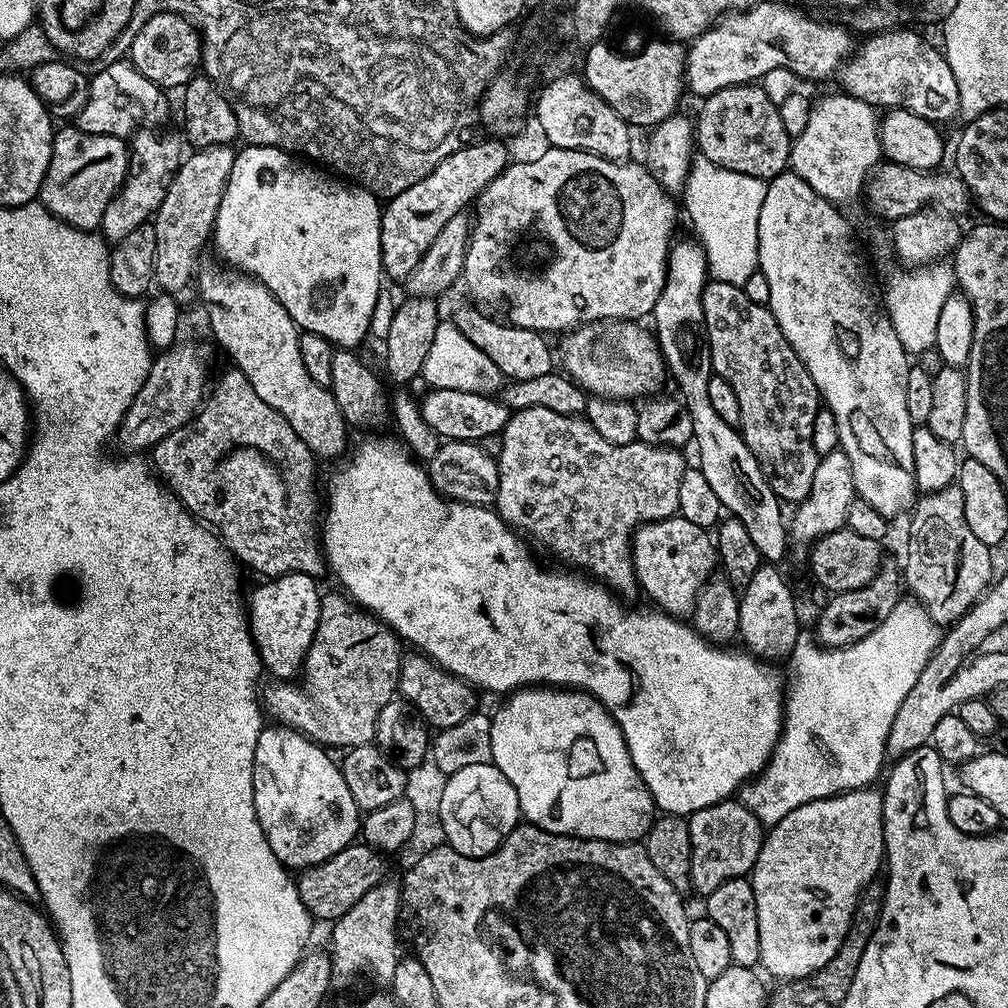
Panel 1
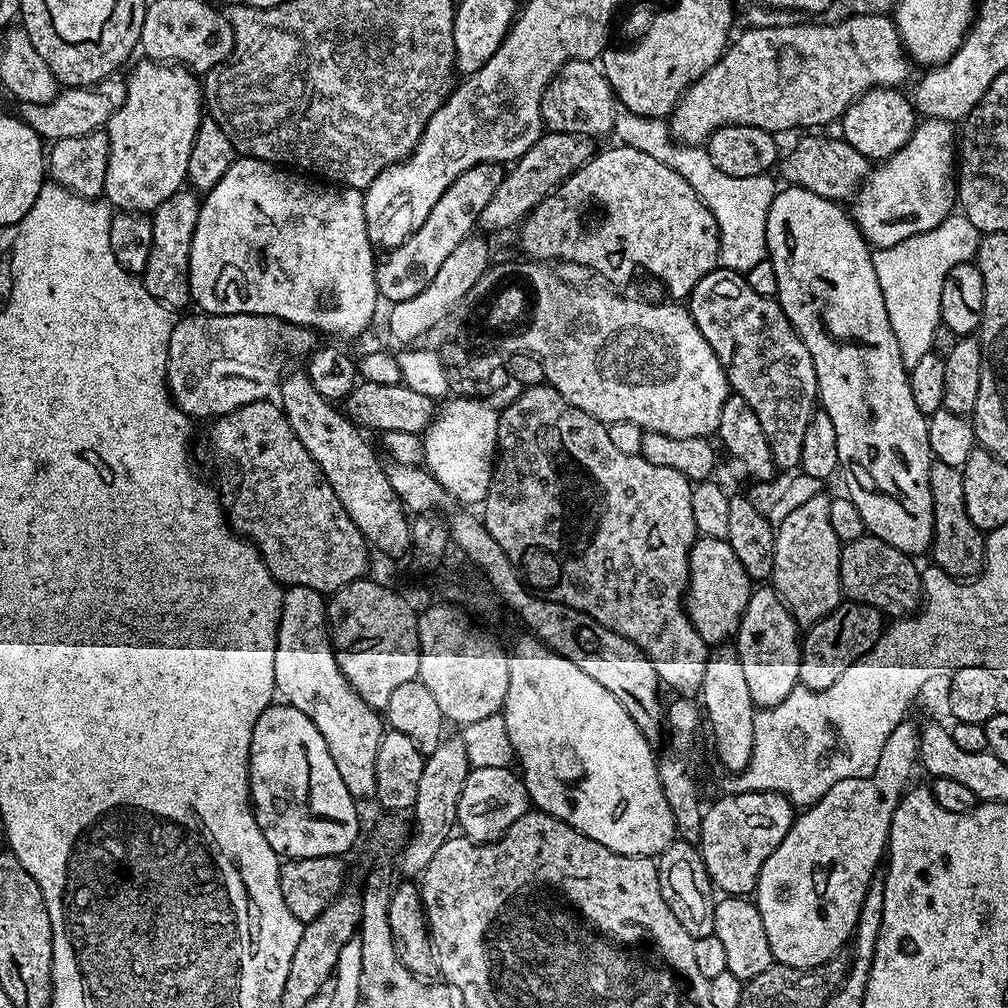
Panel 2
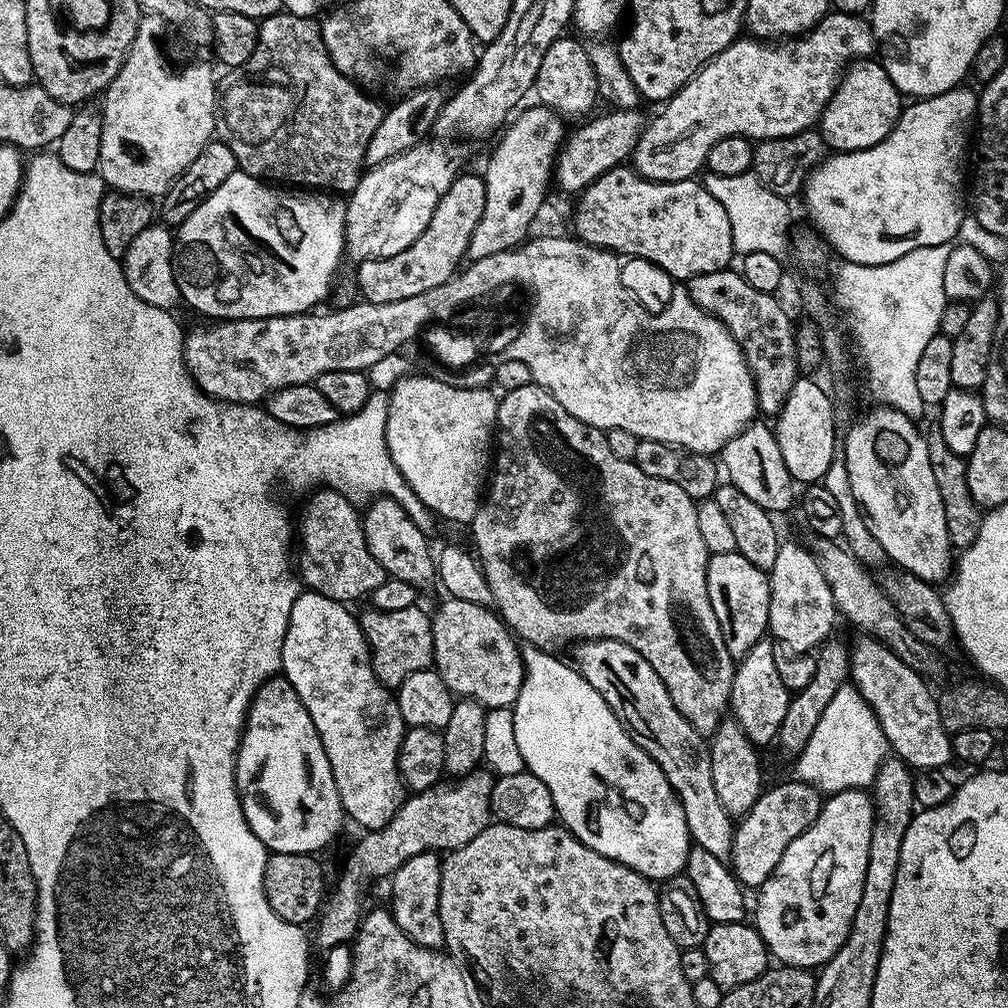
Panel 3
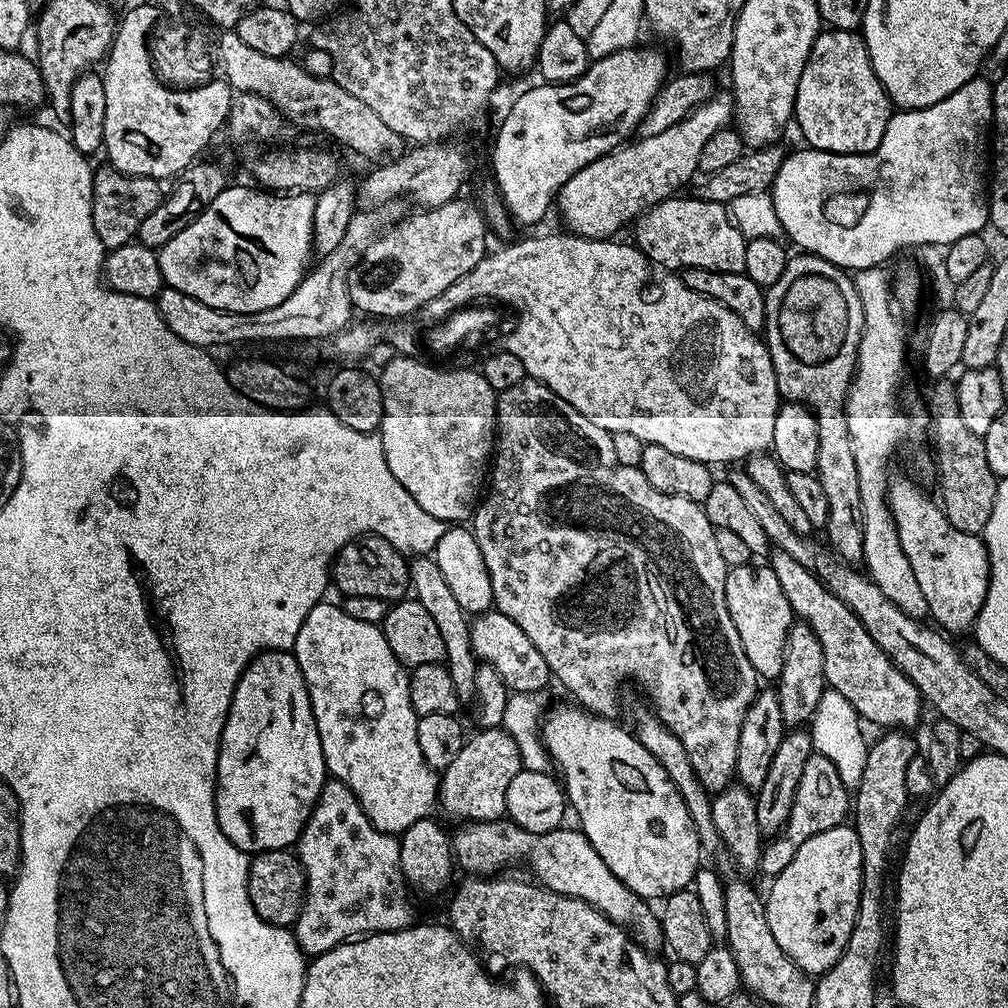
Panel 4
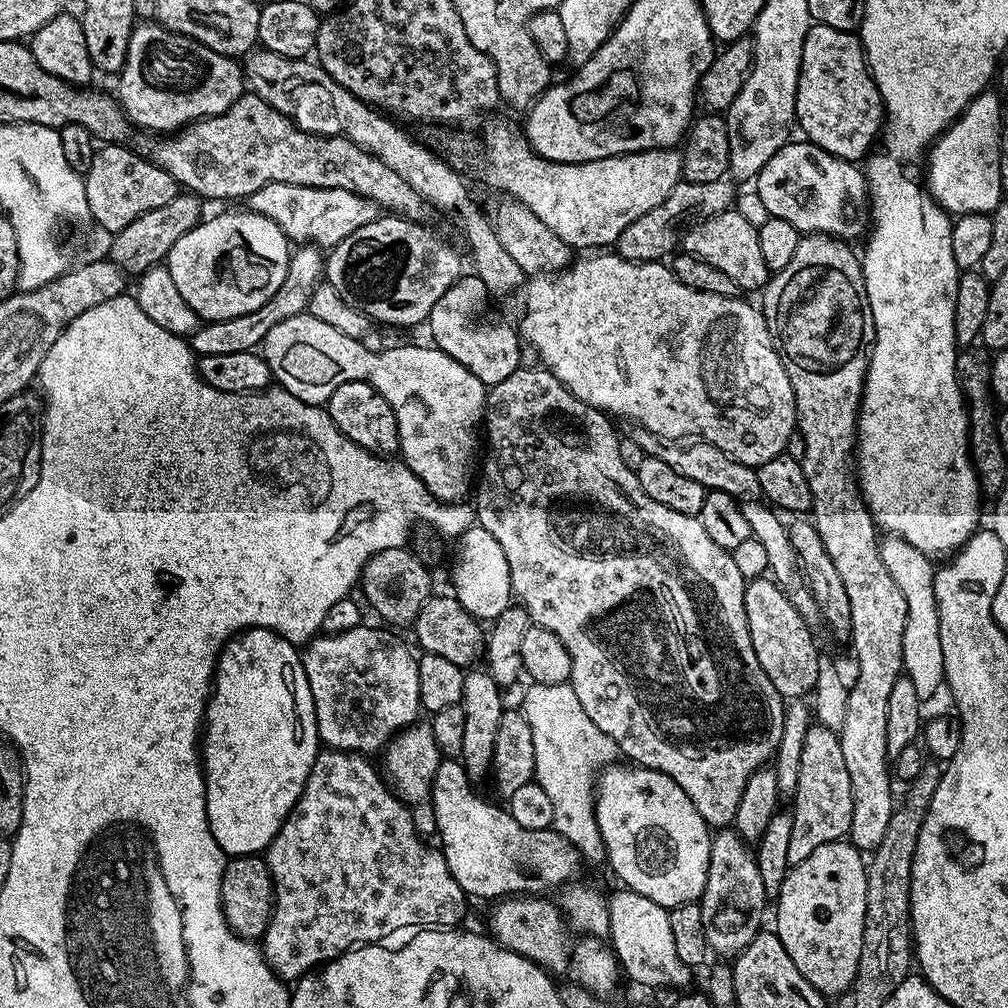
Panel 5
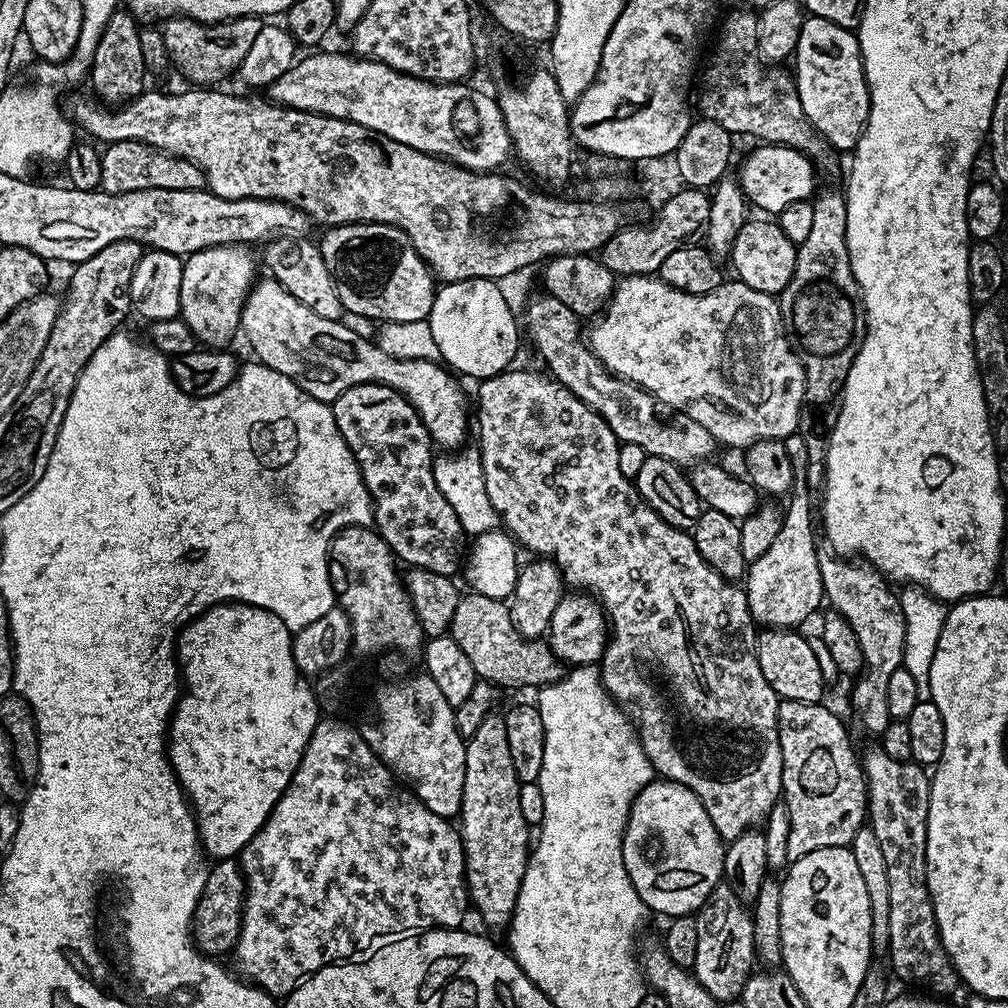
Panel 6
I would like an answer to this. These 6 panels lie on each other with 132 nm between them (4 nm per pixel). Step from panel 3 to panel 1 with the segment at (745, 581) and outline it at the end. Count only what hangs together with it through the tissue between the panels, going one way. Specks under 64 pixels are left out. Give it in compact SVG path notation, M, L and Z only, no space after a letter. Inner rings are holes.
M677 514L665 520L641 524L632 534L632 569L636 572L637 583L642 592L644 588L645 594L653 600L651 603L659 611L667 612L670 616L691 617L692 607L696 605L697 594L715 573L712 571L717 571L717 568L716 541L710 535L709 529L694 526L694 522L686 522L684 516Z

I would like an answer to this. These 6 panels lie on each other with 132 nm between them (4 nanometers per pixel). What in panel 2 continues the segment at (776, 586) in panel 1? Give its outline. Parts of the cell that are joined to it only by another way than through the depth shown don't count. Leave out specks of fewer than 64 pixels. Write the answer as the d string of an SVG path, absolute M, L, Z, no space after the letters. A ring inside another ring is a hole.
M771 586L753 587L740 628L734 637L736 657L742 662L746 687L757 709L778 706L800 684L802 636L795 618Z

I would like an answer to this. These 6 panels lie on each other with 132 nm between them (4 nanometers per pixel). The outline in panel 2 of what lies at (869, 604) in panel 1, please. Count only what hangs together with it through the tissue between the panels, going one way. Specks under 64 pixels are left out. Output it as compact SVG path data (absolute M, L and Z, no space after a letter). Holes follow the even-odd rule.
M856 600L841 602L832 612L802 636L800 649L800 684L812 692L821 692L838 682L849 666L854 666L884 635L886 617L874 606Z

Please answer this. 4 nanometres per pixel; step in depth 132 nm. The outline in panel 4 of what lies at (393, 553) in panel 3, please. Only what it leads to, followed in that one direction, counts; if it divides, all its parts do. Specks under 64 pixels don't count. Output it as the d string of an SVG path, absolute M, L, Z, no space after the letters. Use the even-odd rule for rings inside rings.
M431 555L415 557L409 563L408 573L410 574L411 595L428 611L430 618L434 618L438 631L442 633L444 660L450 679L454 682L454 691L458 694L461 705L471 705L476 699L474 680L478 661L472 653L472 629L469 613L462 606L458 606L458 601L454 598L449 584L446 583L442 570L438 570L438 562Z

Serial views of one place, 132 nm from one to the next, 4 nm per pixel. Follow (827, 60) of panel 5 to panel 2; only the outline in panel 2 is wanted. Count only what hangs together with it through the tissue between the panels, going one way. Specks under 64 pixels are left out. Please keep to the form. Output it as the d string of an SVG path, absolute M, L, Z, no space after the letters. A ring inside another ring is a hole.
M872 88L864 92L853 102L838 121L842 138L858 154L862 154L869 162L883 162L902 150L906 142L912 137L912 131L918 123L918 113L913 101L903 96L900 88Z

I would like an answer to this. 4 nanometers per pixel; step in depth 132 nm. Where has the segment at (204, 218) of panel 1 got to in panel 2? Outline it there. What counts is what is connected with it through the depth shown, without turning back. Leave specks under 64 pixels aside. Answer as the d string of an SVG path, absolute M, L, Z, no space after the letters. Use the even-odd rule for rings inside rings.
M181 190L166 198L166 202L162 202L156 211L151 213L154 242L150 246L150 258L146 262L142 279L153 298L173 310L189 307L192 298L188 263L190 242L194 238L194 226L198 222L201 203L201 197L195 191Z

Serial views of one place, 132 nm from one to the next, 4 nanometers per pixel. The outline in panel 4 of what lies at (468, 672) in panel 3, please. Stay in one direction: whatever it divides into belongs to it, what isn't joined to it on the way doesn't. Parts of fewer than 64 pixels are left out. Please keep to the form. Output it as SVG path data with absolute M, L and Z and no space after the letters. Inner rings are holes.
M488 610L471 621L472 653L477 661L489 664L502 678L502 682L512 692L544 692L548 680L553 679L551 670L546 666L546 658L538 651L538 646L526 638L522 626L518 622L510 622L506 614L495 610ZM489 611L489 612L488 612ZM488 612L488 613L487 613Z

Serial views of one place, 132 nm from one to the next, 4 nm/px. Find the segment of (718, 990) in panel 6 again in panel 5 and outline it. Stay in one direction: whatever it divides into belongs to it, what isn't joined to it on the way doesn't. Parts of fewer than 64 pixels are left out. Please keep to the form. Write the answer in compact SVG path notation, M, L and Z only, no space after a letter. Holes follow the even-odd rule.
M731 827L719 829L712 837L706 886L698 901L709 949L720 958L734 958L746 950L762 930L763 924L760 923L764 920L764 903L769 903L769 900L749 841L743 840L740 833Z

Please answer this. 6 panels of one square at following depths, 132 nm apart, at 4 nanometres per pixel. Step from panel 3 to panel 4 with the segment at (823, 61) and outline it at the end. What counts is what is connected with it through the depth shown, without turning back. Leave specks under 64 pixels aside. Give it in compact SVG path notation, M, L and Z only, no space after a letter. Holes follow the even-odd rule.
M713 95L711 100L682 118L682 122L662 130L662 134L633 139L582 166L558 193L560 216L572 227L569 229L577 236L607 240L615 237L619 228L628 223L629 227L645 210L677 195L683 189L680 187L692 175L697 175L706 138L733 123L734 101L731 95L720 95Z

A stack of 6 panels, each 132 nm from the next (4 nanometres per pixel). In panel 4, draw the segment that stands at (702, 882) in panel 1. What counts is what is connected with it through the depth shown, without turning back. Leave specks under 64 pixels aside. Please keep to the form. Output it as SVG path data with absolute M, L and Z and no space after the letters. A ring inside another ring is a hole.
M813 754L810 758L806 758L806 766L802 769L802 782L798 782L798 794L794 798L794 810L790 810L790 818L779 836L769 839L763 845L760 853L759 871L765 872L768 878L774 878L779 872L786 870L786 866L790 866L790 862L796 851L802 846L802 842L814 838L814 834L822 834L822 830L830 830L834 826L845 823L844 815L847 812L849 815L850 789L842 782L842 778L838 774L838 766L834 766L834 762L830 762L830 758L819 754Z

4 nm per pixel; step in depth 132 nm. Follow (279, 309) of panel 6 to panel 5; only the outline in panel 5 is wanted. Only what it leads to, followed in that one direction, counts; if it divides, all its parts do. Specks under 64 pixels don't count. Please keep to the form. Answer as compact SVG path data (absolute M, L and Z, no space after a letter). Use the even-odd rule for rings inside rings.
M301 314L294 318L286 318L282 322L278 322L278 326L272 327L270 334L266 334L262 345L262 355L264 360L270 366L273 381L279 387L284 388L290 394L294 394L294 398L302 398L302 402L307 404L327 405L330 394L334 394L334 390L338 390L338 386L342 386L346 382L366 382L370 386L374 386L374 390L378 390L378 394L382 394L382 398L386 398L386 402L390 402L390 406L396 415L398 422L398 434L400 435L399 455L402 457L402 463L414 473L424 487L428 489L428 495L436 502L460 502L465 498L464 495L469 492L474 484L474 477L478 472L478 456L476 460L476 447L482 444L482 421L486 416L486 385L478 378L474 378L474 374L470 374L470 370L466 370L466 366L462 366L462 362L458 362L454 358L450 358L450 354L446 354L441 348L429 346L423 348L420 344L400 344L397 348L384 348L381 352L375 352L372 348L367 348L364 340L355 340L346 334L341 334L338 330L334 330L334 326L326 326L326 322L318 322L318 318Z

